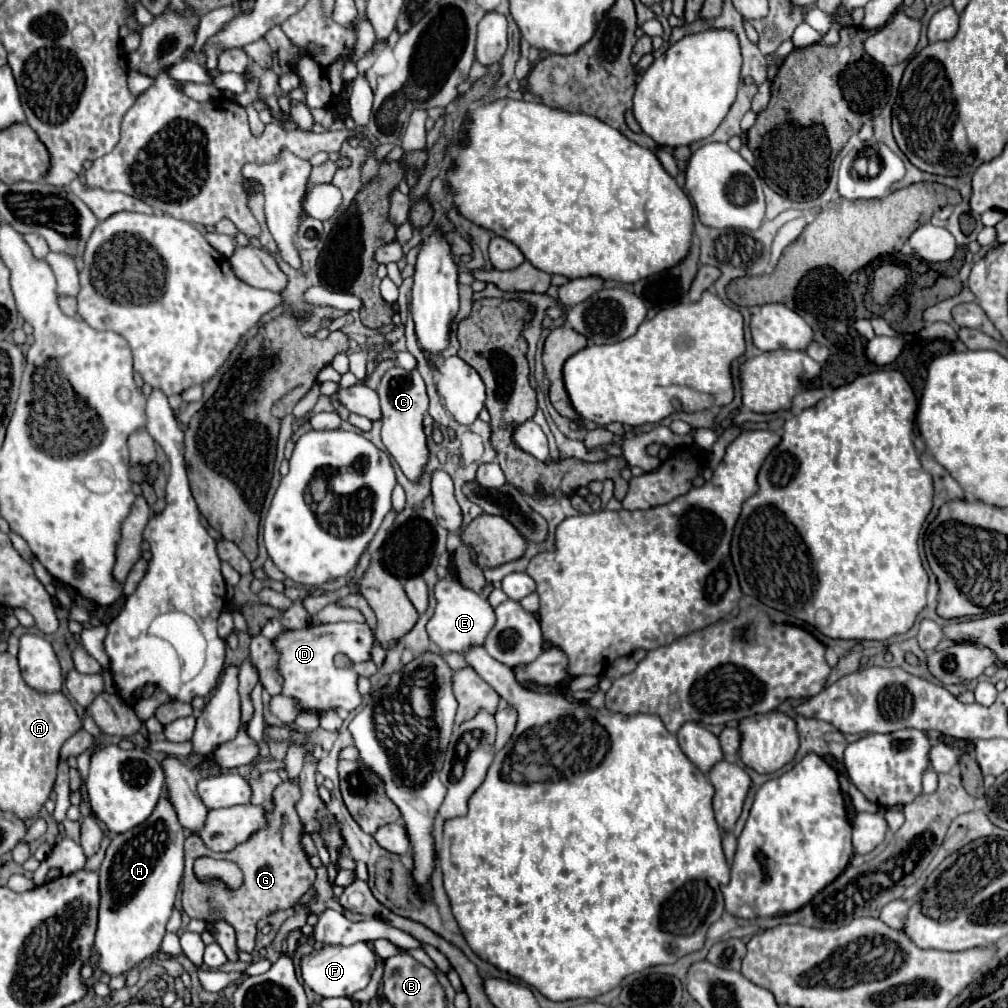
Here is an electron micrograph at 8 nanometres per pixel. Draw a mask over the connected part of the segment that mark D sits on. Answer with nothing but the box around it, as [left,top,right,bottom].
[274,622,374,712]

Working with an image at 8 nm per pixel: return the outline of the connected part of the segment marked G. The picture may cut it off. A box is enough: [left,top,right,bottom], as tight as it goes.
[182,782,316,952]

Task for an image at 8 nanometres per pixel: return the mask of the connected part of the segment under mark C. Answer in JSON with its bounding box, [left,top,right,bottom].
[378,366,428,482]

